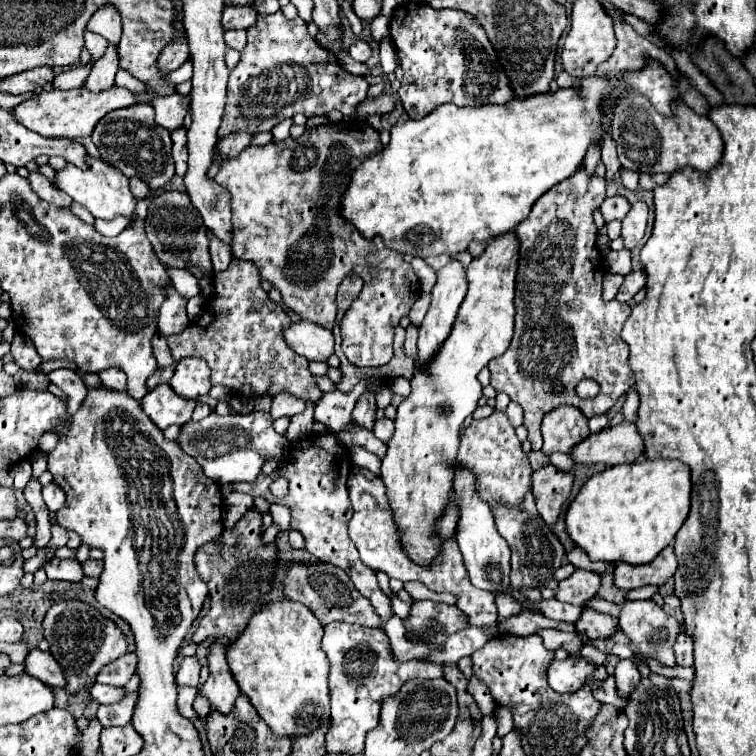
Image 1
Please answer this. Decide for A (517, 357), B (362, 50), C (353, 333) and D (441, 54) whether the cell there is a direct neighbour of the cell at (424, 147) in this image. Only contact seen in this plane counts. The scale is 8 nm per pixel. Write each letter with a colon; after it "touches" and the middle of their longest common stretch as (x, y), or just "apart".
A: touches (545, 193)
B: apart
C: touches (351, 225)
D: touches (458, 106)

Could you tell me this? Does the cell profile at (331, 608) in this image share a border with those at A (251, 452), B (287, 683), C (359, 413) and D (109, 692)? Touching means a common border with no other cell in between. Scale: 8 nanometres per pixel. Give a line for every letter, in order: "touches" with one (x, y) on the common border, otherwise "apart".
A: apart
B: touches (308, 609)
C: apart
D: apart

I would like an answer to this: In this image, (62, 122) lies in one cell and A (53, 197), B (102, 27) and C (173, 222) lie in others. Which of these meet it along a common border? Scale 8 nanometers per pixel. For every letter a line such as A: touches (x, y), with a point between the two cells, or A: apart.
A: apart
B: apart
C: apart

